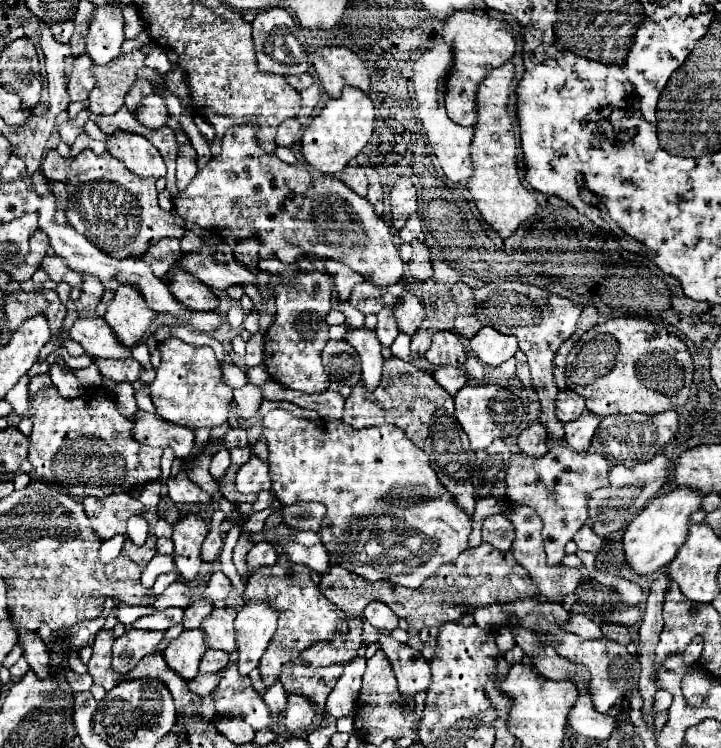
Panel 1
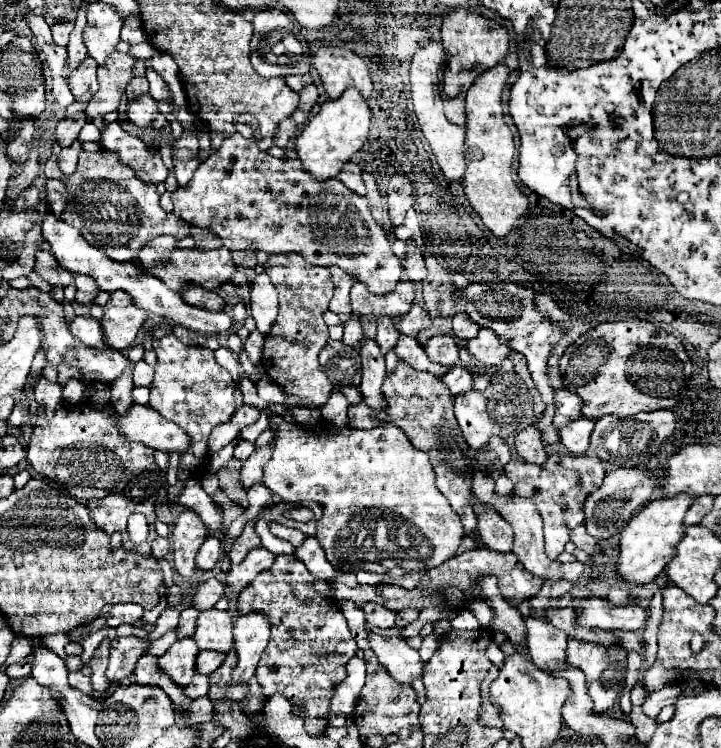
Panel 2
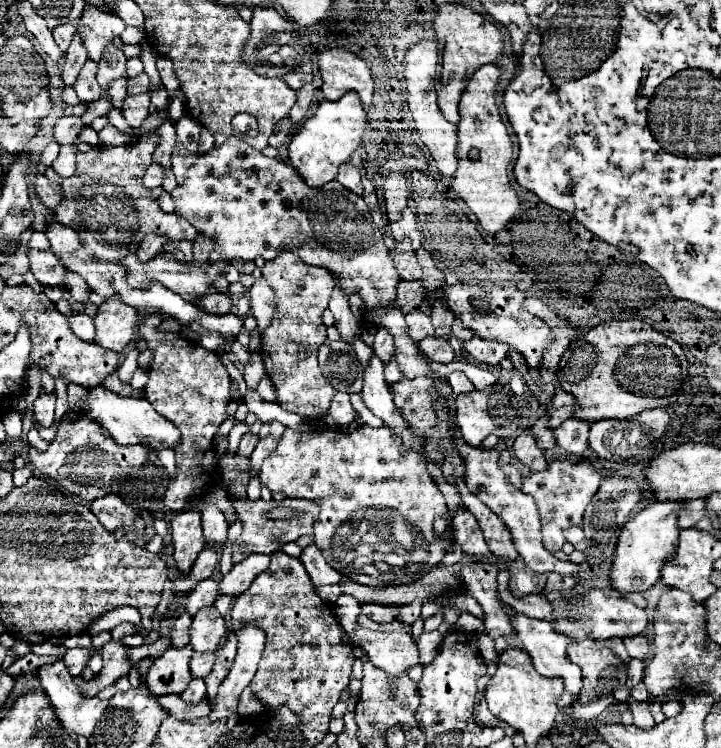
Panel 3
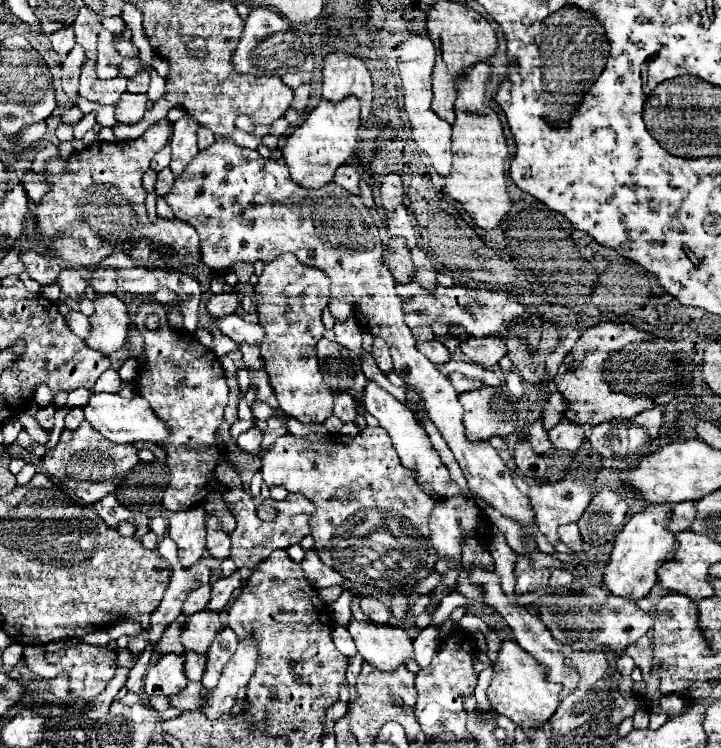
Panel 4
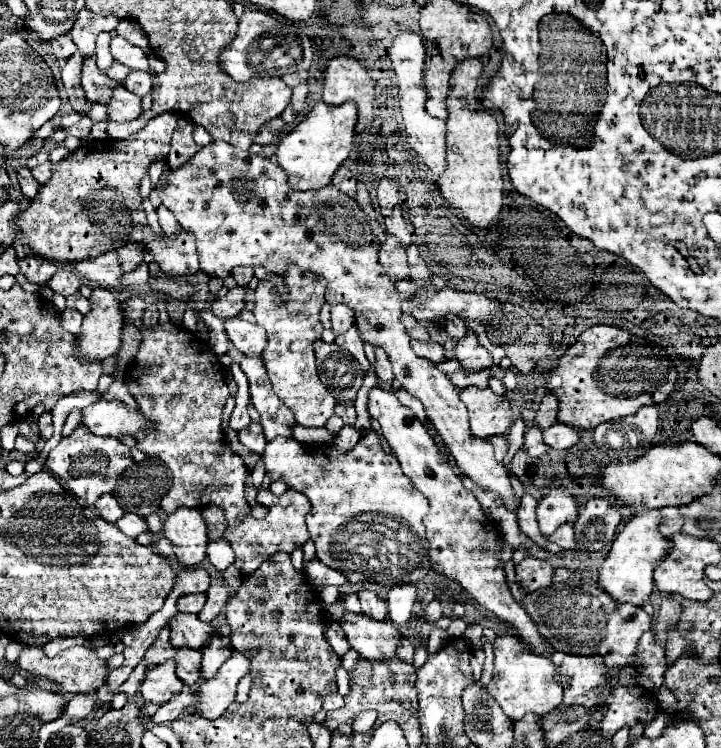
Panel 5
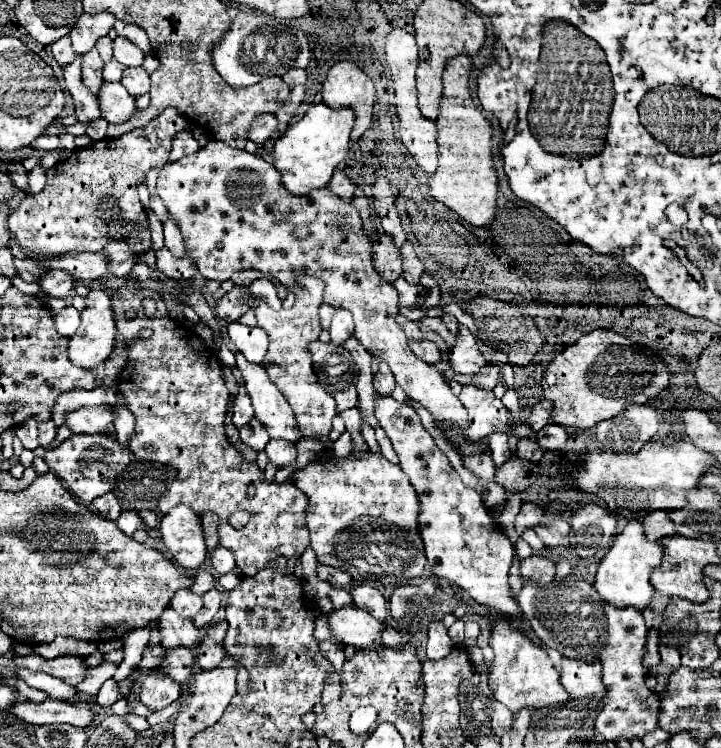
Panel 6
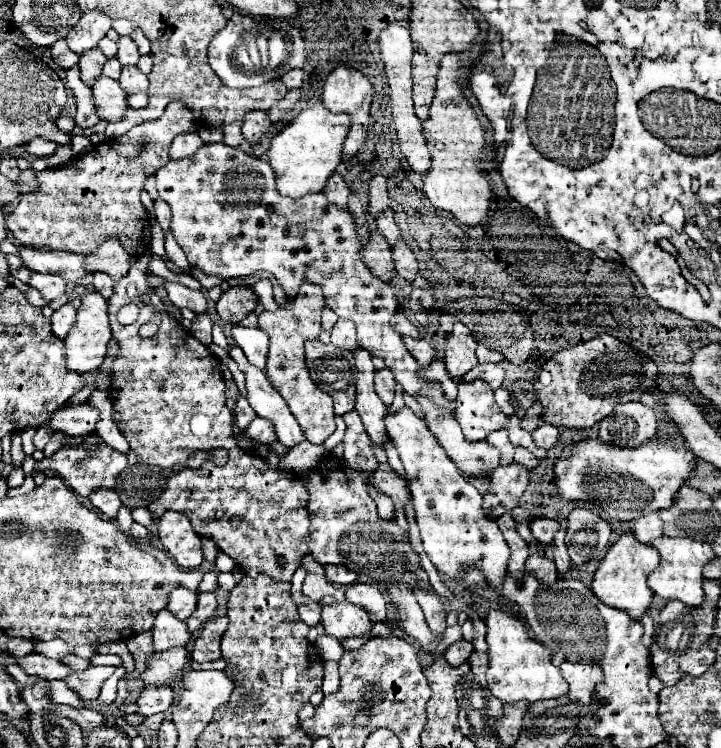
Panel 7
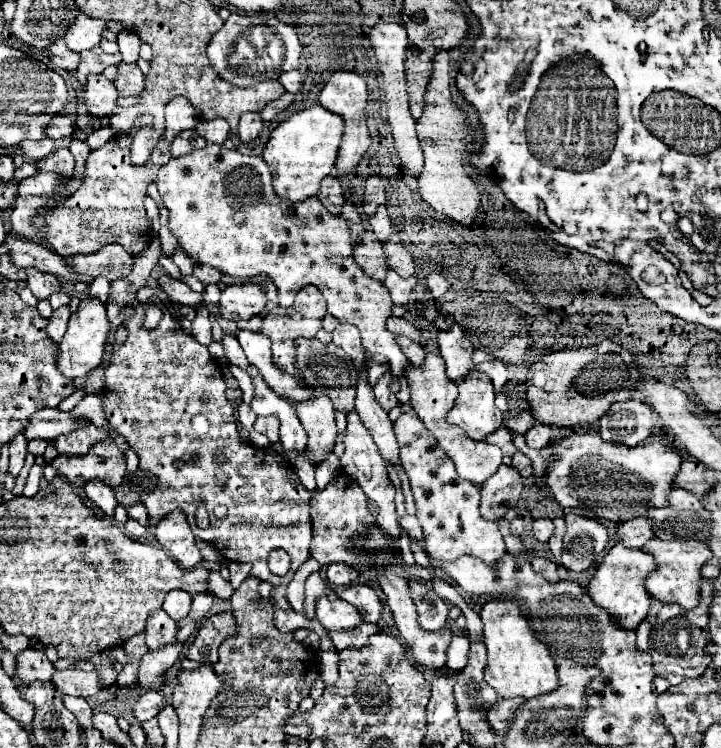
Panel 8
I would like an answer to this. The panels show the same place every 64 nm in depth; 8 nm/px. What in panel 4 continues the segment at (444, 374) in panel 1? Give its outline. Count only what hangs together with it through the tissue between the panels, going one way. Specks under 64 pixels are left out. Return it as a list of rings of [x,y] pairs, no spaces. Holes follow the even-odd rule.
[[[450,374],[450,382],[452,382],[452,386],[456,388],[458,394],[468,392],[468,390],[479,389],[482,386],[480,380],[470,380],[470,378],[462,376],[462,374]]]

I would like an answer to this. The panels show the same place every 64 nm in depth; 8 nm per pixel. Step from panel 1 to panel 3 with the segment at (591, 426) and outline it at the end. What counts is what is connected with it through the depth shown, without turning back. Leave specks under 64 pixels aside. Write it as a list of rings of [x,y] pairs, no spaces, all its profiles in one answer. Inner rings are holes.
[[[568,418],[554,428],[554,440],[566,452],[582,454],[588,448],[588,428],[590,424],[578,424],[578,420]]]

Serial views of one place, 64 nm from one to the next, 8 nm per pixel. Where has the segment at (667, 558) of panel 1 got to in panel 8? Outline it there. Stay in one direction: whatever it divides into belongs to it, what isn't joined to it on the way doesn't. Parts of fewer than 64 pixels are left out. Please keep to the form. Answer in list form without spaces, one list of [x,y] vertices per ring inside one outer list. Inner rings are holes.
[[[616,544],[596,568],[592,580],[586,584],[586,592],[590,594],[592,602],[606,610],[612,624],[624,630],[636,630],[638,624],[646,618],[650,608],[650,596],[646,596],[644,582],[646,576],[654,570],[654,558],[642,550],[628,550],[622,544]]]

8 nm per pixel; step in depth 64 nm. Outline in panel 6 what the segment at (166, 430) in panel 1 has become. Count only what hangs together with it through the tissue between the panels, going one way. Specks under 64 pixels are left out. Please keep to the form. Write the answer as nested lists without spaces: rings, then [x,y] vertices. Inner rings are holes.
[[[108,406],[78,408],[64,414],[64,426],[68,426],[72,434],[100,434],[114,418],[116,414]]]

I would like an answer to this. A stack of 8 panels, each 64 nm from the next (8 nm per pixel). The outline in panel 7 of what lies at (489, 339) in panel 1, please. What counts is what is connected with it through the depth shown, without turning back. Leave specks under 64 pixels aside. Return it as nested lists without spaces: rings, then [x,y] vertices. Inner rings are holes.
[[[462,322],[454,324],[454,330],[444,340],[444,364],[452,380],[460,380],[468,370],[472,370],[476,360],[476,340]]]

